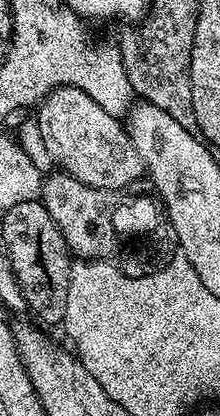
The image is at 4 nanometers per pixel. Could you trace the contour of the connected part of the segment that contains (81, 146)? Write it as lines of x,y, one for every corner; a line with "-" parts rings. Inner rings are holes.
71,86
55,87
55,90
42,100
39,105
36,119
39,122
43,141
50,153
53,163
59,171
72,175
76,180
88,184
92,188
101,190
125,191
138,177
146,174
146,165
140,160
136,148
130,139
130,131
125,125
122,126
115,115
104,112
88,92

